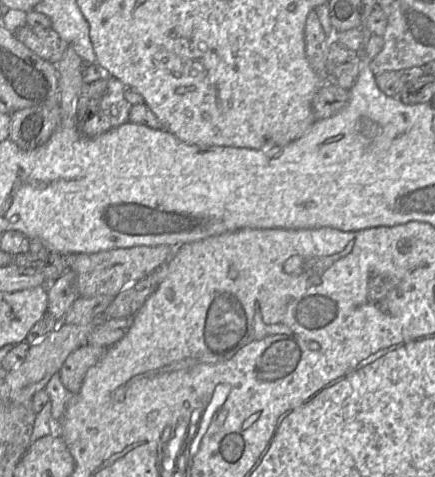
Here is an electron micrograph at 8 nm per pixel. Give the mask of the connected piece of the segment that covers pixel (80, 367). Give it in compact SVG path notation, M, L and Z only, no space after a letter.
M86 344L70 353L59 370L63 386L72 394L79 392L87 370L104 357L108 348Z

